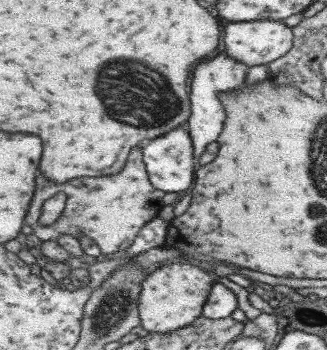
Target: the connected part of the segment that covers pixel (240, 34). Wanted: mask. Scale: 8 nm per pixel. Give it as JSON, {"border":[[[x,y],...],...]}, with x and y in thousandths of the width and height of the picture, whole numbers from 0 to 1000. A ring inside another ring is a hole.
{"border":[[[862,57],[700,66],[685,86],[694,154],[755,189],[820,186],[899,134],[896,86]]]}

